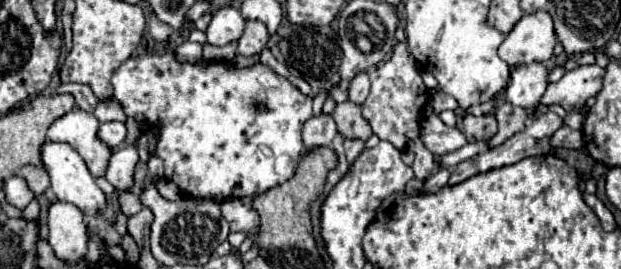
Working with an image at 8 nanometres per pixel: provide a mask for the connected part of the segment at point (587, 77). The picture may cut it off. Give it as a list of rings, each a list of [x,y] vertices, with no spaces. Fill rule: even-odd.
[[[596,64],[580,66],[576,70],[570,70],[562,76],[562,80],[552,82],[546,88],[540,104],[542,106],[558,104],[566,112],[572,112],[574,108],[586,104],[586,100],[590,96],[596,96],[600,92],[602,76],[604,76],[604,70]]]

